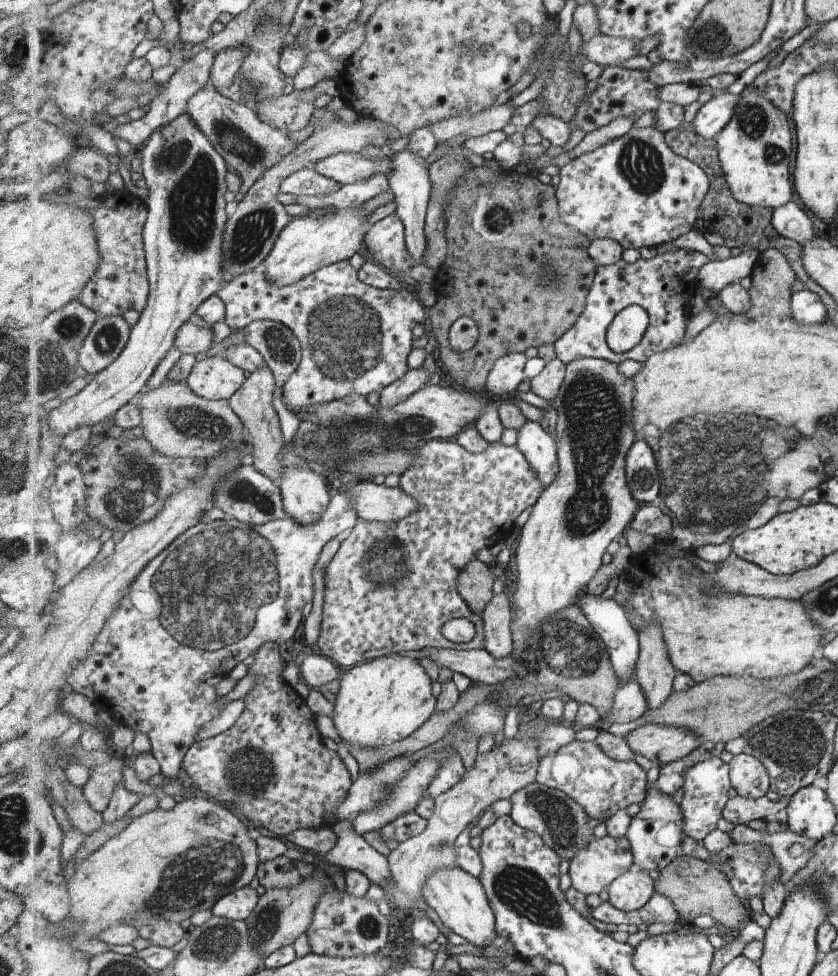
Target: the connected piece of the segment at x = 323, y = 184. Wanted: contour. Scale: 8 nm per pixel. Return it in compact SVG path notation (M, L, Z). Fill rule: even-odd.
M306 167L288 176L281 190L295 196L329 196L339 190L341 184L337 183L336 180L317 172L314 168Z

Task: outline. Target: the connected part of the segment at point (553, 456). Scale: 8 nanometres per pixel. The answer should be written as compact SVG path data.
M527 421L517 434L517 445L532 463L533 470L537 470L537 478L541 478L544 488L551 486L560 473L557 441L554 436L541 423Z

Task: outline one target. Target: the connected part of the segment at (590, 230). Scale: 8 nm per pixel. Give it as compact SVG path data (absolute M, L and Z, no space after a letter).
M657 127L633 128L622 137L610 140L586 155L560 162L557 198L561 218L592 240L617 239L624 248L655 248L691 232L697 222L697 210L711 188L707 174L699 164L677 154Z

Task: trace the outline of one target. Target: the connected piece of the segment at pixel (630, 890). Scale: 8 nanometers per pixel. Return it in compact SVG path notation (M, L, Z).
M635 867L608 886L609 901L625 912L639 910L655 896L656 881L647 872Z

